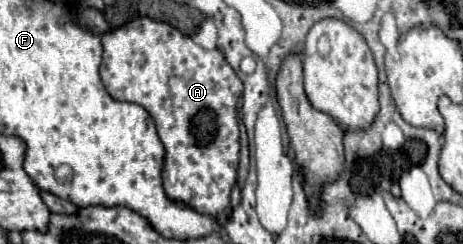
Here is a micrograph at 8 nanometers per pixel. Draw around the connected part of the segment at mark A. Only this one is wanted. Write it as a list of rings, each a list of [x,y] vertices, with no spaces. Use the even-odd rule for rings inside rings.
[[[134,18],[120,28],[108,30],[102,36],[102,46],[104,56],[100,78],[110,96],[144,106],[156,124],[158,136],[166,148],[162,166],[166,196],[172,200],[184,200],[188,206],[208,216],[218,216],[224,212],[230,206],[230,192],[236,184],[240,154],[236,104],[242,94],[240,78],[224,58],[224,52],[220,48],[208,52],[174,26],[152,18]]]

